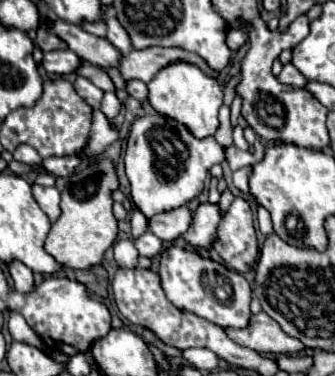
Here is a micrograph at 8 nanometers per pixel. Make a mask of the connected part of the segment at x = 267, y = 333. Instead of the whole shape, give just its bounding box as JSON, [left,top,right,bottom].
[225,312,305,354]

